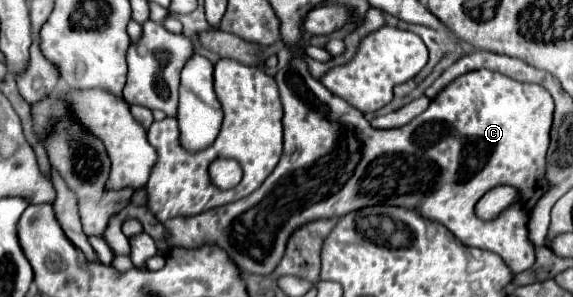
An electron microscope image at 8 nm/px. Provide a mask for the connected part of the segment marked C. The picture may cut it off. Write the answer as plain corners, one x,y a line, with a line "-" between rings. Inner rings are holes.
295,54
289,62
289,70
277,72
275,80
285,108
283,156
275,170
247,198
191,218
167,220
165,226
169,230
169,240
157,242
159,250
165,250
165,246
197,248
209,242
225,248
243,272
271,274
283,258
289,236
301,228
301,224
321,218
341,218
365,206
393,204
413,210
417,208
417,212
423,216
445,224
465,246
475,246
499,254
513,274
519,274
535,264
535,248
529,240
527,224
531,210
549,190
549,182
545,180
545,154
549,148
549,130
553,120
553,98
543,86
523,84
491,70
467,72
455,78
445,90
441,90
431,100
429,108
413,122
395,130
375,130
357,108
315,80
301,56
-
497,184
517,188
521,198
503,210
495,220
485,222
477,218
475,204

